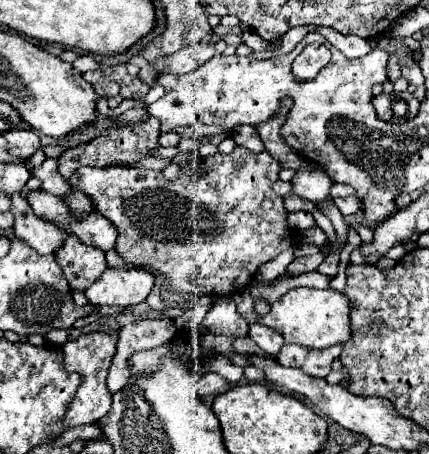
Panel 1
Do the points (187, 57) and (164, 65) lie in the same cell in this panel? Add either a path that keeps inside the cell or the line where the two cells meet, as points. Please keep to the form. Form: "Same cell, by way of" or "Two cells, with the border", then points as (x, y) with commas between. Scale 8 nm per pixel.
Same cell, by way of (175, 60)

